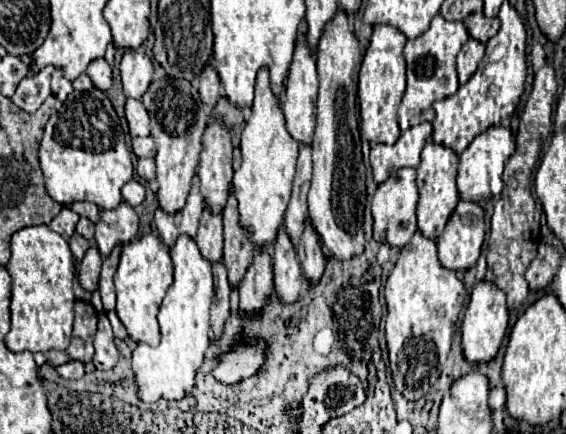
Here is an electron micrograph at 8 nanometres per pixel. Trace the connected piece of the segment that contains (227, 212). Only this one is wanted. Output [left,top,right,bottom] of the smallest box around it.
[223,189,255,287]

